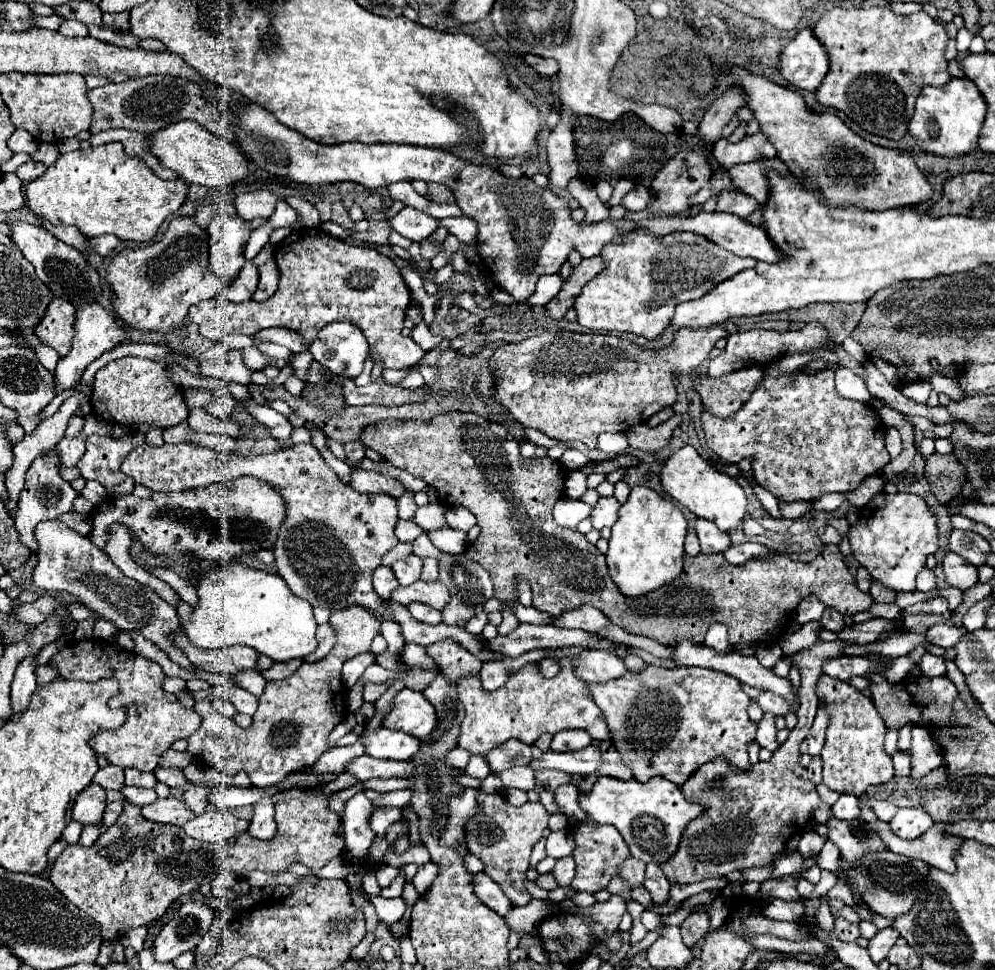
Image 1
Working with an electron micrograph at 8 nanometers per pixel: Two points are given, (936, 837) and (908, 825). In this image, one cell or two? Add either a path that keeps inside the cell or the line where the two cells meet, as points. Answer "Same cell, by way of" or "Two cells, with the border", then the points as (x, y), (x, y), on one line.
Two cells, with the border (889, 822), (891, 830), (903, 840), (920, 838), (923, 834), (927, 833), (927, 830), (931, 829), (934, 823)

